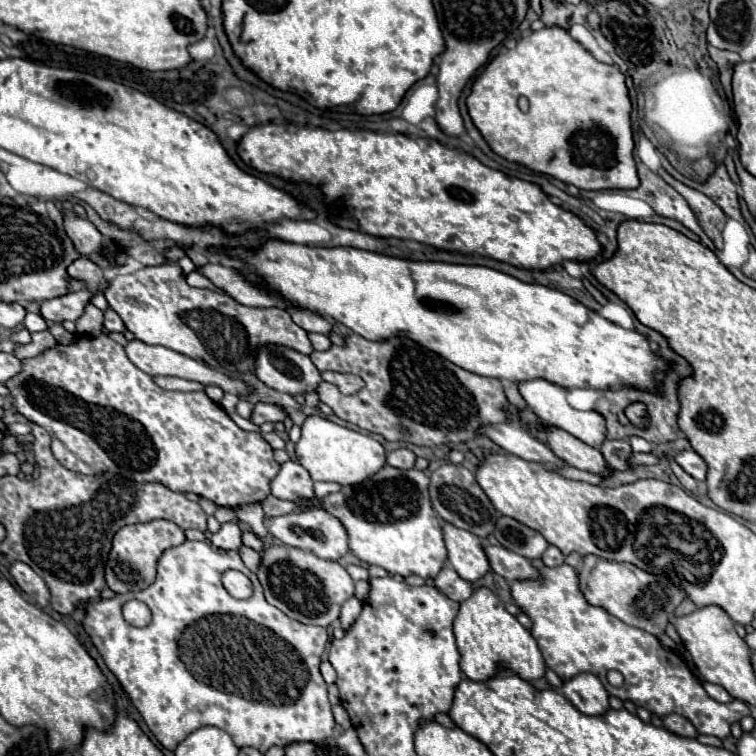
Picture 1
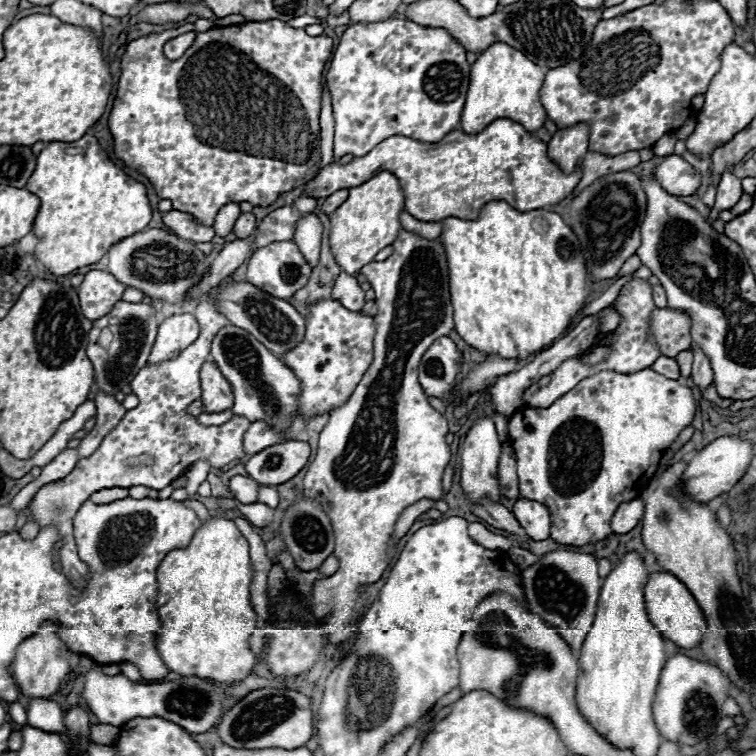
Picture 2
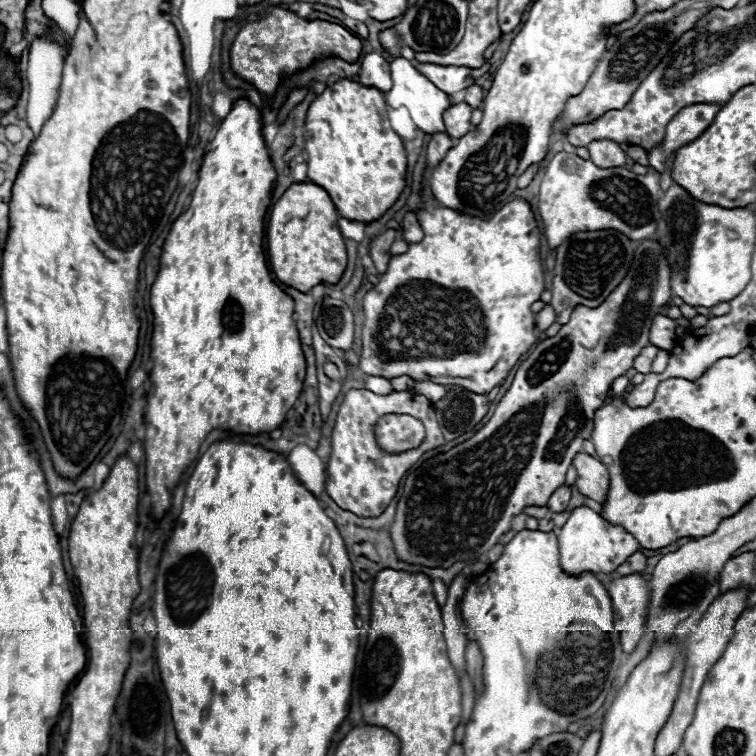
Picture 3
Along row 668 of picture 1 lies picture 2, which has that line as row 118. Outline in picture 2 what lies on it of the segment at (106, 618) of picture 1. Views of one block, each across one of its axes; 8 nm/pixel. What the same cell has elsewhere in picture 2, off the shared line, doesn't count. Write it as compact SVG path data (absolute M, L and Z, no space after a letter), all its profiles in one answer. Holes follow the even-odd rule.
M280 20L246 22L246 24L238 24L238 26L210 28L202 34L196 34L194 44L184 52L182 58L168 60L164 56L164 44L168 40L174 40L180 34L186 34L186 32L194 32L194 24L182 24L174 30L142 36L142 38L128 44L128 48L122 56L122 64L120 64L122 76L118 80L118 90L116 90L116 98L114 98L108 126L110 126L112 138L114 138L114 152L128 168L144 174L160 198L172 200L174 210L194 214L194 218L198 218L198 222L206 222L208 226L212 226L216 212L226 202L252 202L254 206L270 206L282 192L294 190L294 188L310 182L316 176L316 172L320 170L320 160L322 160L320 122L318 122L318 118L320 118L320 94L322 94L322 72L324 72L324 66L332 54L332 38L308 36L302 28L290 28L288 24L284 24Z

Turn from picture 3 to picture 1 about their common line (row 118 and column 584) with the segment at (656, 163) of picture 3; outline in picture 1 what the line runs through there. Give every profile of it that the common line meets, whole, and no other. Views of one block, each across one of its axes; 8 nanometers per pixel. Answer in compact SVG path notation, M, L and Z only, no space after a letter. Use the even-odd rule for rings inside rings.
M582 672L572 676L570 680L564 680L562 694L570 696L570 700L574 700L574 704L578 704L578 708L582 708L582 712L586 712L588 716L598 716L602 708L610 708L606 688L590 672Z

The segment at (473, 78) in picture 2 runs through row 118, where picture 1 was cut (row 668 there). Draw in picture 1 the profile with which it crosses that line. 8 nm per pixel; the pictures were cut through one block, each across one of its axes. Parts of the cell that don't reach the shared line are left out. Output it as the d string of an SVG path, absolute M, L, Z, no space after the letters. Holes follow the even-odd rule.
M486 586L476 588L472 592L472 596L460 604L458 616L454 618L454 636L456 636L456 644L458 644L458 652L460 652L460 668L466 676L470 676L470 680L486 680L486 676L490 676L490 672L494 672L494 660L506 660L506 664L510 664L510 668L514 668L514 672L518 672L518 676L526 676L526 680L538 680L546 672L544 658L542 658L532 634L516 620L516 616L512 616L502 606L500 598Z

